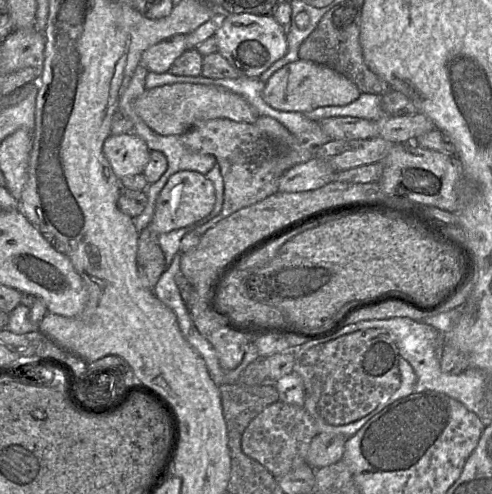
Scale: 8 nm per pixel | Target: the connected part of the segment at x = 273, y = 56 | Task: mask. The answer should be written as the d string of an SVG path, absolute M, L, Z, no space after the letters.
M227 14L221 27L215 32L218 52L242 76L259 78L288 50L287 35L276 19L268 15Z

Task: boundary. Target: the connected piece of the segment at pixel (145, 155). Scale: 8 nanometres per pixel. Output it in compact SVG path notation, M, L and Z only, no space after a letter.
M136 133L110 134L104 142L103 152L120 180L143 173L151 153L145 141Z

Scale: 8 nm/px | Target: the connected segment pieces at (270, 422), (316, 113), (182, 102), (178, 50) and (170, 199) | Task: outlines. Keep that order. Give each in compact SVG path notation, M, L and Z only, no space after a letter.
M277 401L267 406L250 422L242 436L242 448L277 478L301 462L306 462L307 452L316 435L316 423L304 407Z
M361 93L353 102L343 106L319 107L303 114L314 121L332 117L356 117L378 121L389 115L382 108L382 95Z
M175 83L146 90L136 99L134 107L145 124L163 136L181 136L195 125L217 118L255 124L260 117L240 95L206 84Z
M175 35L146 49L140 64L149 72L163 74L170 70L177 58L188 50L186 35Z
M195 171L176 172L169 178L158 196L149 225L157 236L187 227L209 215L214 208L215 201L214 184L205 175Z

